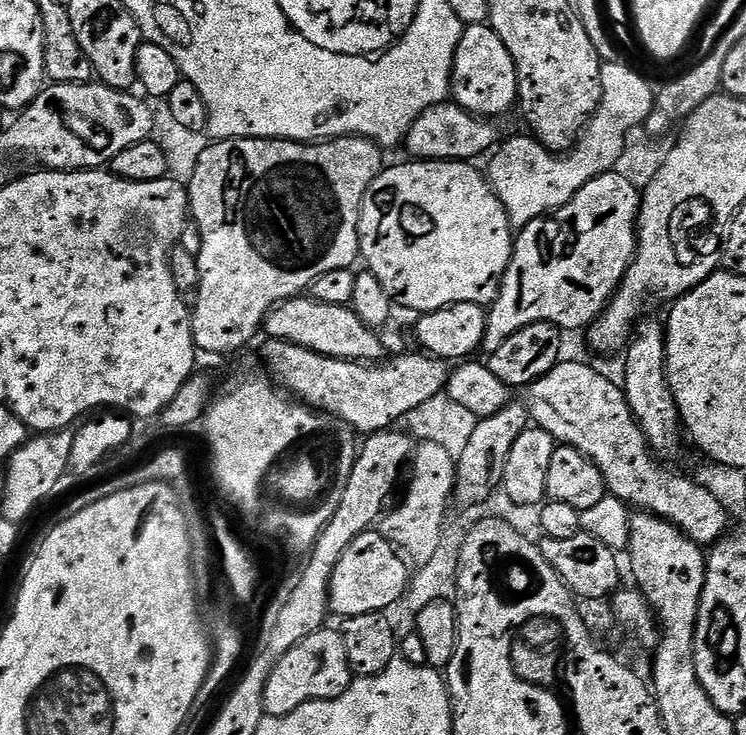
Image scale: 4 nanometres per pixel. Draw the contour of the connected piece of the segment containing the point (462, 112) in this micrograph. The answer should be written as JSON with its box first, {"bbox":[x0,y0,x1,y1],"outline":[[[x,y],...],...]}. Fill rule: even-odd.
{"bbox":[406,102,497,162],"outline":[[[445,102],[426,110],[410,126],[406,149],[409,157],[425,162],[433,160],[475,161],[483,152],[491,153],[497,147],[496,128],[491,119],[473,116],[455,102]]]}

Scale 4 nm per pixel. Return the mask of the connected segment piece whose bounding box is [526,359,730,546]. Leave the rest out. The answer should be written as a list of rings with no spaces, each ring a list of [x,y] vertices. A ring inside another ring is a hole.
[[[565,359],[556,364],[540,380],[529,384],[526,389],[526,403],[531,423],[546,430],[561,445],[576,448],[598,466],[603,476],[605,489],[619,500],[629,502],[633,507],[668,520],[679,530],[701,546],[710,546],[727,533],[730,515],[720,502],[712,496],[703,483],[692,481],[670,470],[664,470],[654,457],[648,440],[637,426],[633,412],[625,400],[623,389],[602,373],[582,362]]]

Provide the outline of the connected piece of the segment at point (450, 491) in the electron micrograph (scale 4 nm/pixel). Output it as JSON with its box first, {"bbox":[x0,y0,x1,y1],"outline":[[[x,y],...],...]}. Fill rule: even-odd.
{"bbox":[378,442,456,566],"outline":[[[423,442],[411,457],[411,468],[412,481],[408,484],[404,501],[379,521],[378,531],[413,565],[421,566],[434,557],[444,536],[444,515],[448,512],[448,499],[453,499],[456,487],[456,460],[446,450],[442,450],[442,446],[434,442]]]}

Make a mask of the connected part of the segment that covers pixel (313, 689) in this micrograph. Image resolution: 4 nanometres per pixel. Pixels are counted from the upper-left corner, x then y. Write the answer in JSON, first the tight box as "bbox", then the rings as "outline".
{"bbox":[264,626,354,716],"outline":[[[325,626],[307,636],[272,668],[264,687],[264,711],[270,716],[285,716],[306,702],[336,700],[354,679],[352,667],[346,658],[346,642],[343,635],[339,631],[335,632],[332,626]]]}

